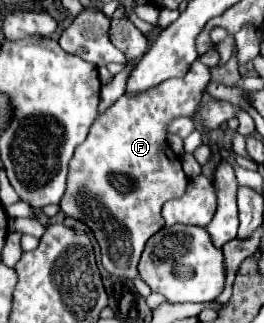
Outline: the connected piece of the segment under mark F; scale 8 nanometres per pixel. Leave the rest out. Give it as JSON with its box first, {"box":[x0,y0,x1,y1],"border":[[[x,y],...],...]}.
{"box":[61,60,211,278],"border":[[[201,60],[191,64],[191,70],[183,78],[165,80],[163,84],[153,86],[151,90],[139,94],[123,94],[113,106],[109,106],[97,120],[93,122],[89,136],[85,142],[75,150],[75,158],[69,162],[69,176],[67,176],[67,190],[61,198],[61,212],[71,216],[83,224],[87,224],[101,246],[101,262],[109,274],[135,278],[137,264],[145,242],[163,228],[165,220],[161,216],[161,206],[167,200],[181,198],[187,186],[187,176],[181,168],[179,158],[165,142],[167,138],[167,124],[177,116],[193,116],[199,108],[201,92],[211,80],[211,70]]]}

